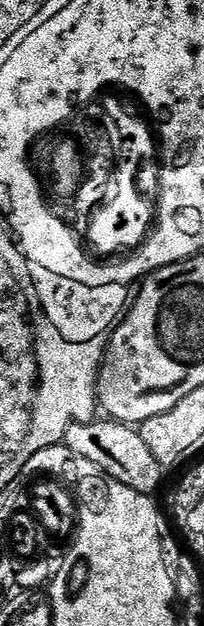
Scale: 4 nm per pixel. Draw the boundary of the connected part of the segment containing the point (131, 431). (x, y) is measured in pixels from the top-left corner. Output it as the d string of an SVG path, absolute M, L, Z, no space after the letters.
M107 417L97 418L91 423L72 423L64 443L75 453L98 465L114 481L143 495L155 496L166 475L165 468L158 465L154 453L150 453L146 446L146 441L142 441L139 430L127 423L118 423Z

